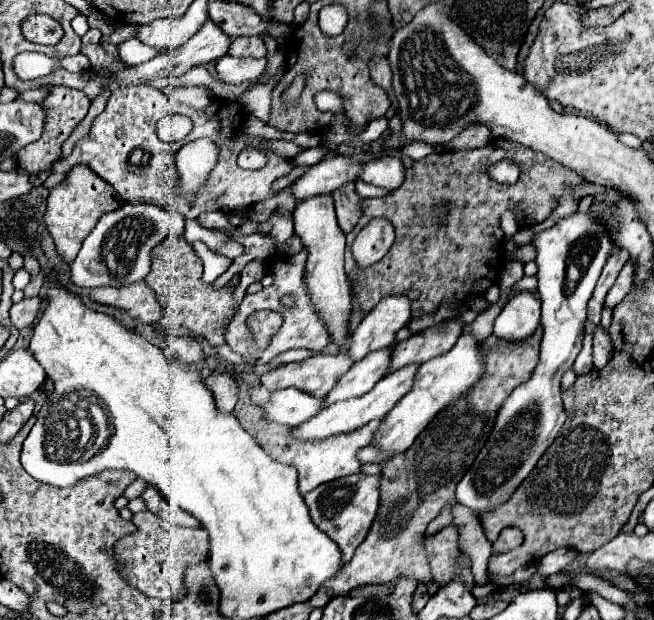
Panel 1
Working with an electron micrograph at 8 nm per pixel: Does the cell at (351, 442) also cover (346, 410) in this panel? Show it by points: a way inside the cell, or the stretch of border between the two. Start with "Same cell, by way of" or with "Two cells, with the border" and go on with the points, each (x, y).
Two cells, with the border (296, 439), (300, 441), (326, 440), (328, 437), (351, 433), (356, 431), (356, 429), (361, 429), (370, 421), (382, 420)

